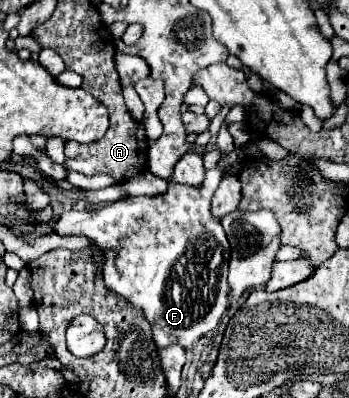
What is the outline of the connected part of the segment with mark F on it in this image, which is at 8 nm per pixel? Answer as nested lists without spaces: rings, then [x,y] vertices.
[[[213,168],[205,172],[203,186],[197,190],[193,186],[169,182],[167,192],[153,198],[135,196],[129,200],[117,200],[105,204],[97,210],[85,210],[85,212],[71,210],[61,214],[61,218],[53,228],[59,234],[83,234],[87,238],[91,236],[97,242],[97,246],[105,250],[103,278],[107,282],[107,288],[125,296],[143,312],[145,320],[151,324],[153,342],[159,350],[171,344],[179,344],[181,348],[193,346],[193,342],[197,342],[207,332],[217,328],[221,314],[229,306],[225,298],[225,294],[229,292],[227,286],[229,242],[225,238],[221,222],[217,222],[209,214],[211,198],[221,178],[223,172],[219,168]]]

